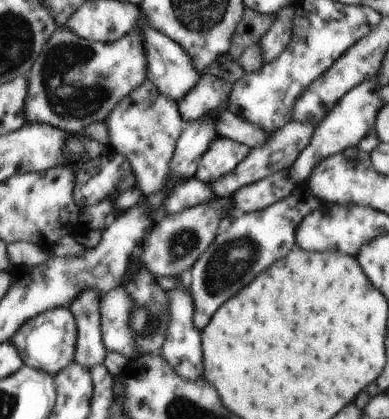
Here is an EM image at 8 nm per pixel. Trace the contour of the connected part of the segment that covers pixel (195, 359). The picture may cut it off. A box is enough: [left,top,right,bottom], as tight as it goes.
[162,288,203,381]

